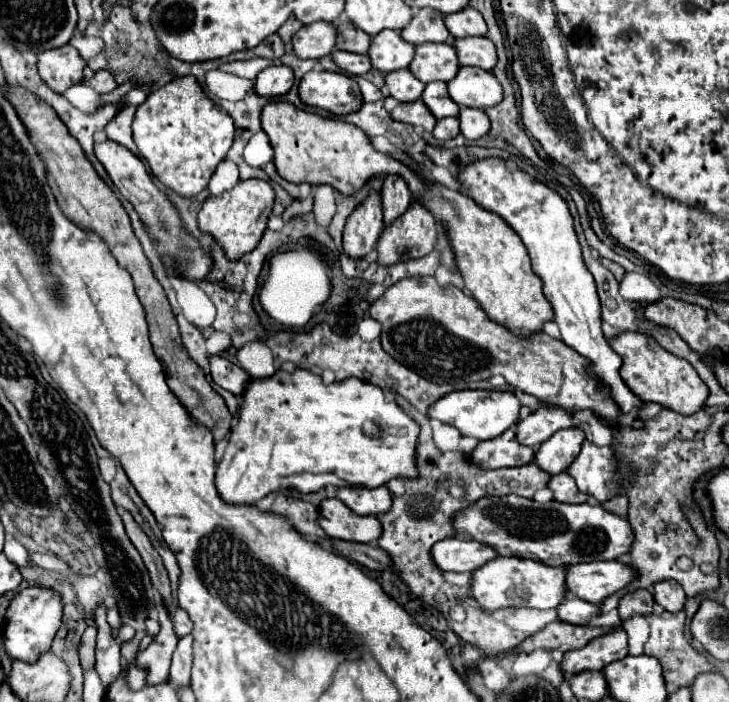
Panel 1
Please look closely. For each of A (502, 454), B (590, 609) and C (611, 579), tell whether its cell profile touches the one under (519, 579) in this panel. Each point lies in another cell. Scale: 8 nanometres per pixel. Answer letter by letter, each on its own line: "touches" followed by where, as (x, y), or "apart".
A: apart
B: touches (562, 602)
C: touches (566, 581)

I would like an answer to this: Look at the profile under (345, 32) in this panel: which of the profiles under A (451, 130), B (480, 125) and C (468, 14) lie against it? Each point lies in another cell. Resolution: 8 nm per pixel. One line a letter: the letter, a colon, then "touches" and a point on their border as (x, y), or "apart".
A: apart
B: apart
C: apart

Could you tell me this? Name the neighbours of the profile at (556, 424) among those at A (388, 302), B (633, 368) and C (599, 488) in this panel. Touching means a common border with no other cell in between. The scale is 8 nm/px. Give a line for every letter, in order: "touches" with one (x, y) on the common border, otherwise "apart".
A: touches (558, 406)
B: apart
C: apart

